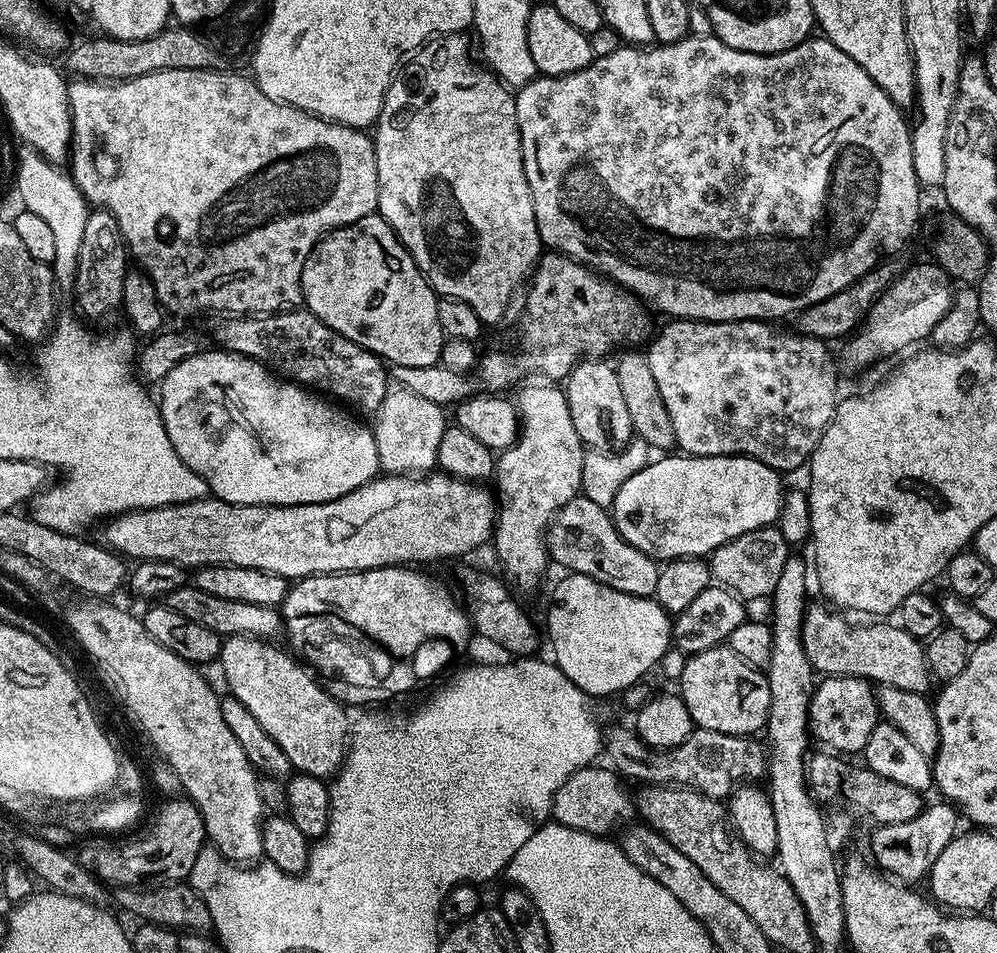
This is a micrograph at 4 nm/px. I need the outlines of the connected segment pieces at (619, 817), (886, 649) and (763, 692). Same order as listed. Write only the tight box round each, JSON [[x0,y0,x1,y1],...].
[[551,766,634,837],[800,602,934,693],[678,646,770,736]]

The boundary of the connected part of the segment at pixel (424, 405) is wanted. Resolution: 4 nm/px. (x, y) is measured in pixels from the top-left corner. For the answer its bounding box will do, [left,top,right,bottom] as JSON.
[371,386,446,476]

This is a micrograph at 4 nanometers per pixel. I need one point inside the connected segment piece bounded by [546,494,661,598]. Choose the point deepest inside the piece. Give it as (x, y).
(582, 537)

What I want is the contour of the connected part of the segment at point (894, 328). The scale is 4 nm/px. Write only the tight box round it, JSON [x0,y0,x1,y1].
[844,262,954,368]

